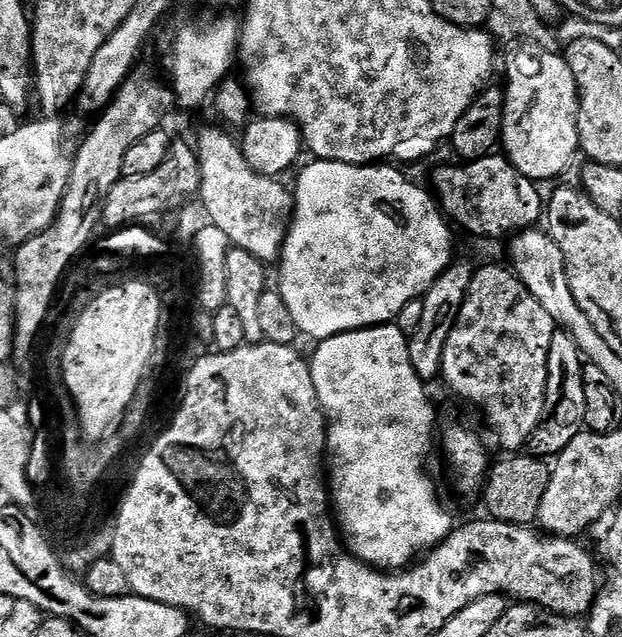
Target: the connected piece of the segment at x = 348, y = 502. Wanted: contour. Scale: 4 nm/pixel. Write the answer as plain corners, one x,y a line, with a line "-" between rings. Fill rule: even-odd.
385,324
370,326
366,330
351,330
349,334
339,334
333,338
325,338
313,354
310,354
312,379
316,389
316,399
324,409
328,444
326,447
326,478
330,483
330,506
334,511
335,521
338,523
339,533
342,535
343,545
352,557
365,562
368,566
385,572
399,572
415,563
425,552
433,546
443,542
444,538
452,533
454,521
452,514
436,499
436,486
428,479
424,465
428,462
428,453
432,450
432,429
436,426
436,410
428,399
429,387
414,372
414,364
410,360
408,347
409,335
404,334
399,325

